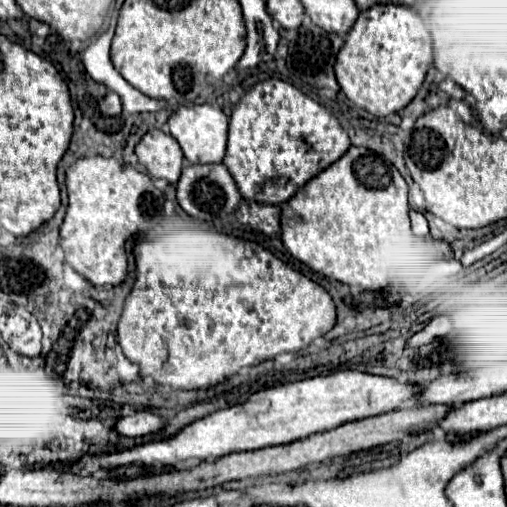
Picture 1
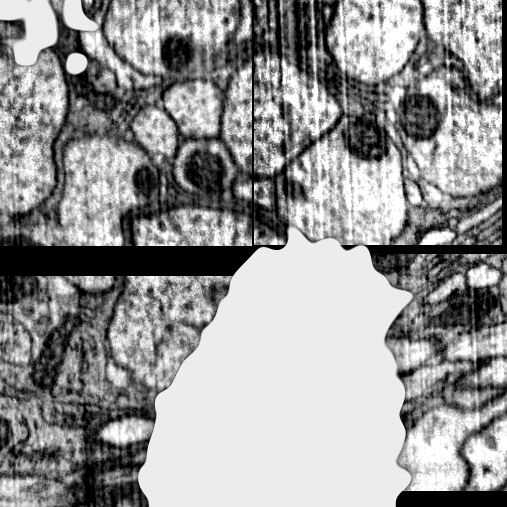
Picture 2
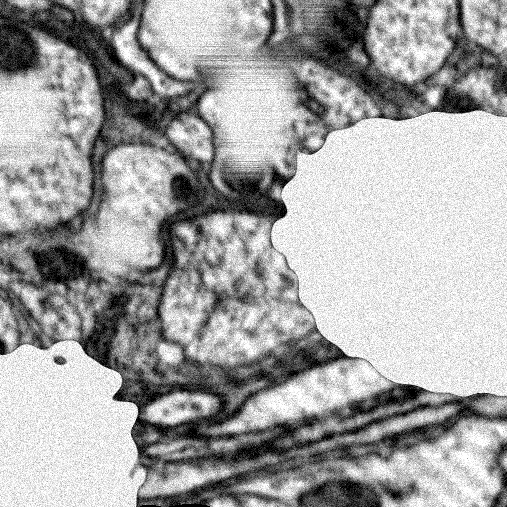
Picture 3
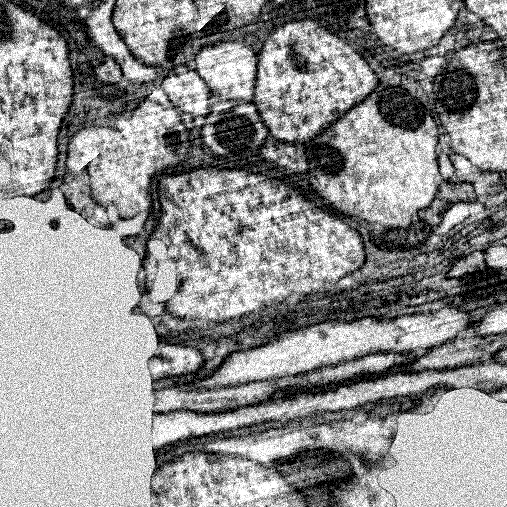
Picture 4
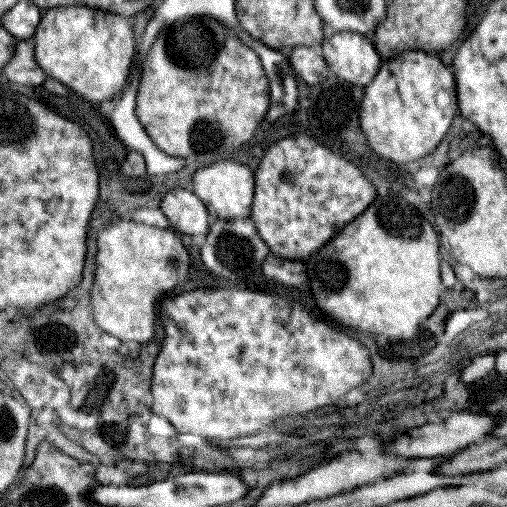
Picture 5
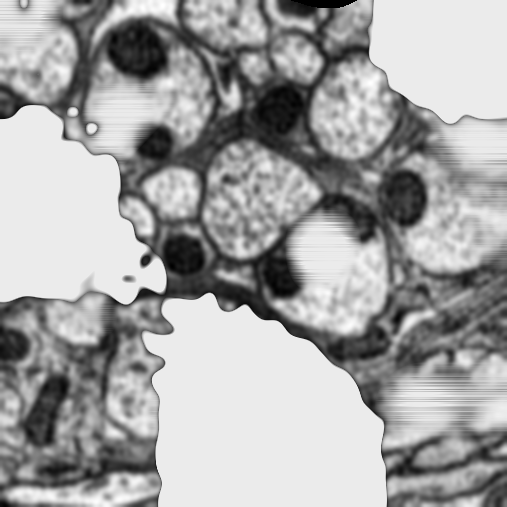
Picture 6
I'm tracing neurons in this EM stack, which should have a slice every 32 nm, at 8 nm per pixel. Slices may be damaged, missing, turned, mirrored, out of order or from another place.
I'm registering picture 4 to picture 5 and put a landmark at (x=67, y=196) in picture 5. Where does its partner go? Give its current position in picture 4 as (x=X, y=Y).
(x=43, y=100)

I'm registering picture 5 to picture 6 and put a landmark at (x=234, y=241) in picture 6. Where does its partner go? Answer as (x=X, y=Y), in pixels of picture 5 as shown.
(x=286, y=239)

